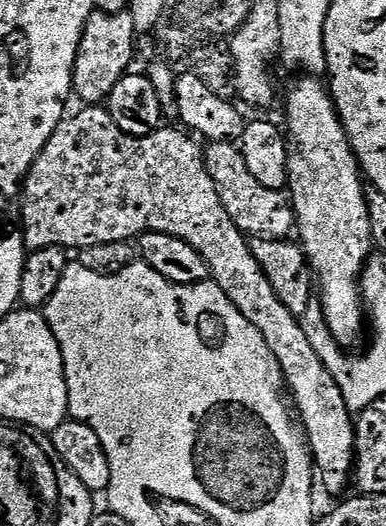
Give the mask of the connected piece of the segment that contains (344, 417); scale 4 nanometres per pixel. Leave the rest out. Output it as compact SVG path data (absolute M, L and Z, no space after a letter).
M81 107L74 117L73 114L66 116L59 127L55 127L51 139L47 139L23 182L19 198L19 225L23 230L25 248L32 251L59 247L66 251L80 251L87 247L99 247L103 243L129 243L143 233L166 233L175 235L175 239L183 239L183 243L191 243L191 247L195 247L207 263L209 276L221 288L225 300L239 307L239 315L260 331L263 343L267 343L271 355L275 355L284 388L307 438L320 488L322 485L331 496L340 498L340 493L351 485L355 464L355 417L352 412L349 414L350 402L341 394L331 371L327 371L315 347L307 339L298 314L287 311L287 307L279 303L279 295L275 295L271 281L249 250L246 234L241 233L231 215L227 215L227 207L223 207L215 183L205 169L202 142L184 128L176 128L162 127L145 137L132 137L127 135L127 131L119 131L119 127L115 127L115 119L111 119L105 107Z

